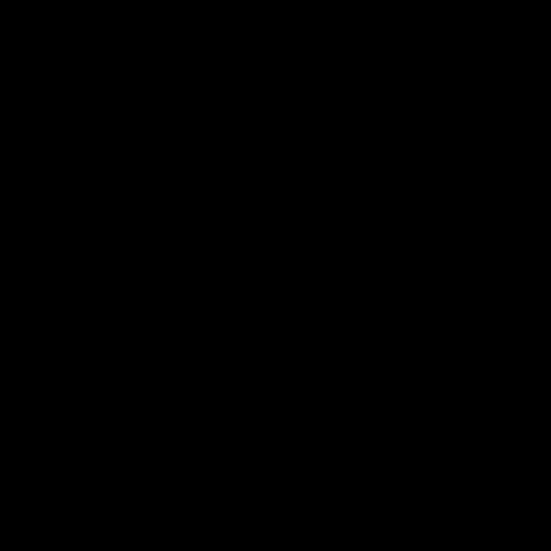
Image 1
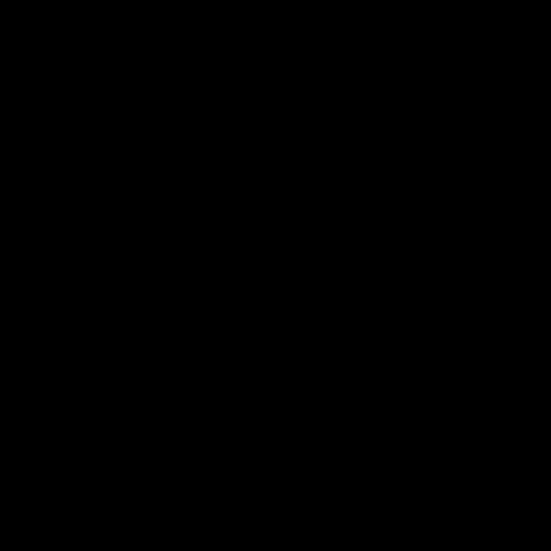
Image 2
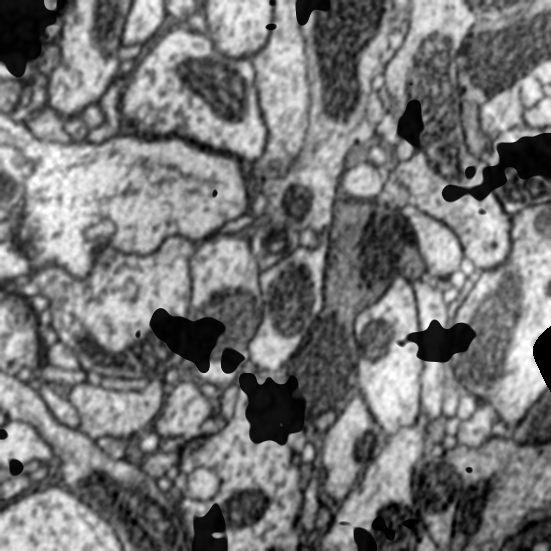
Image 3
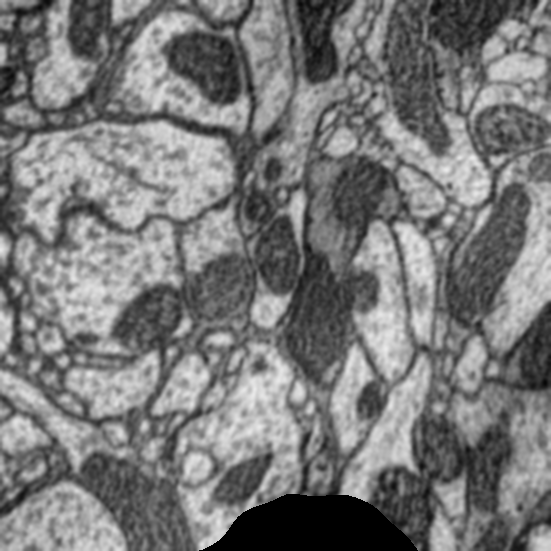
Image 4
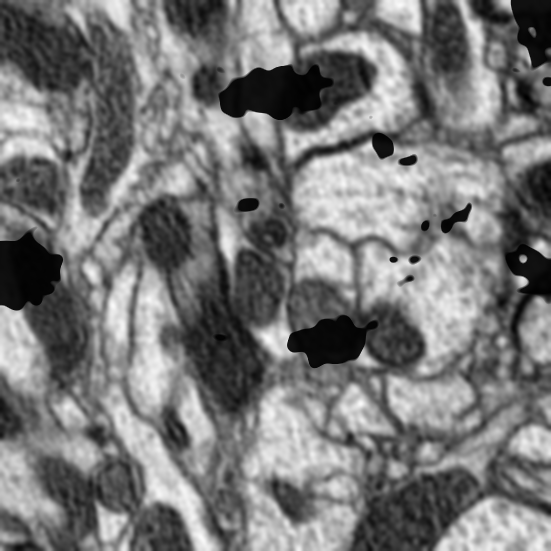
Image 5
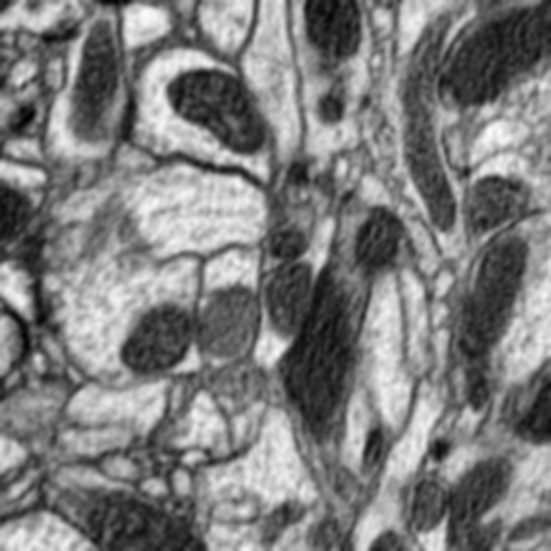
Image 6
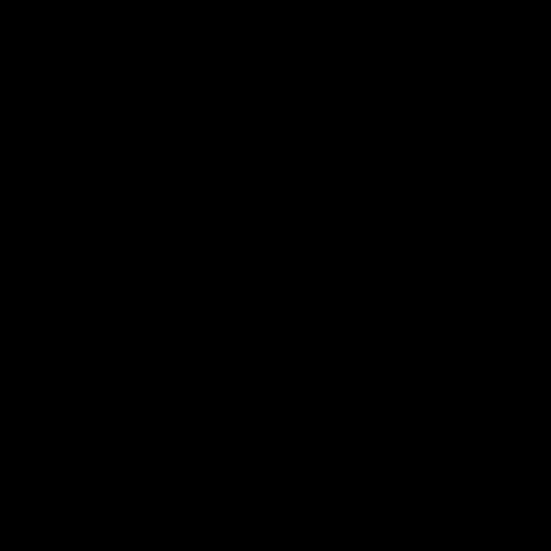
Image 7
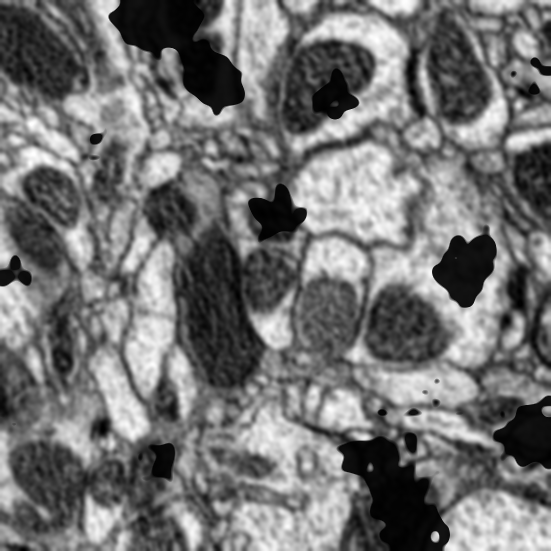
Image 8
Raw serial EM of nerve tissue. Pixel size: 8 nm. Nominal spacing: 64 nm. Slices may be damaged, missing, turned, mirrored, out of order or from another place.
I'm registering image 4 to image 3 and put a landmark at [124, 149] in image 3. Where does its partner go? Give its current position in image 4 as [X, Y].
[106, 130]

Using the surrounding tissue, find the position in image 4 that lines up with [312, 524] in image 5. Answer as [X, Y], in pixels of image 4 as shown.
[226, 505]

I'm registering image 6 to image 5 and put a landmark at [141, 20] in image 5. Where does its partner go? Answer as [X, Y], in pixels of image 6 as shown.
[385, 48]

